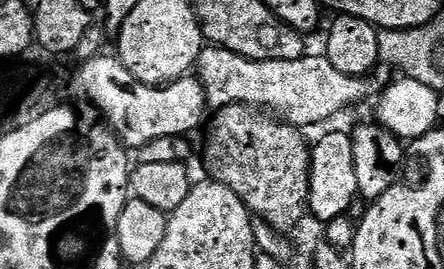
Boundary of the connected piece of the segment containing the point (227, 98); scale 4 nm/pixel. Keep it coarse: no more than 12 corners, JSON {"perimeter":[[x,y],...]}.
{"perimeter":[[217,45],[194,76],[213,110],[251,105],[320,125],[388,88],[324,55],[255,61]]}

